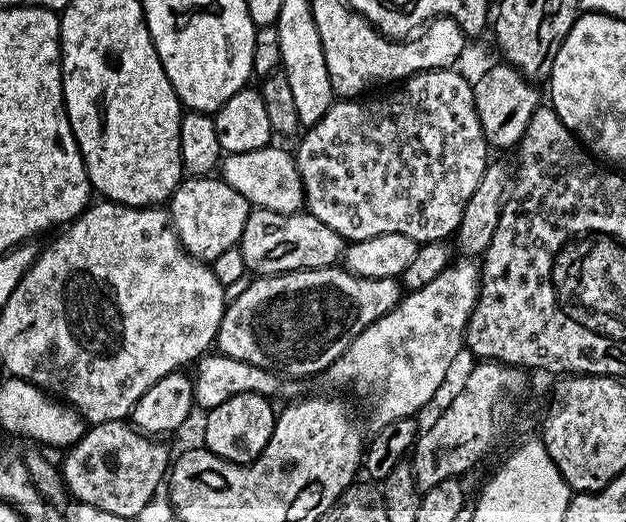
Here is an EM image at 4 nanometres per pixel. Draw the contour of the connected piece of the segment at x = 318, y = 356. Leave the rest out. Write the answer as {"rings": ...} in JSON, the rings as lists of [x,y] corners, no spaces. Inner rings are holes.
{"rings":[[[337,264],[320,266],[318,270],[292,270],[286,274],[257,276],[252,281],[250,286],[242,285],[226,305],[225,315],[217,329],[216,349],[235,360],[243,360],[243,364],[255,364],[281,376],[290,374],[293,378],[305,378],[308,374],[324,375],[329,365],[343,356],[359,332],[395,309],[403,297],[398,279],[364,278]]]}

